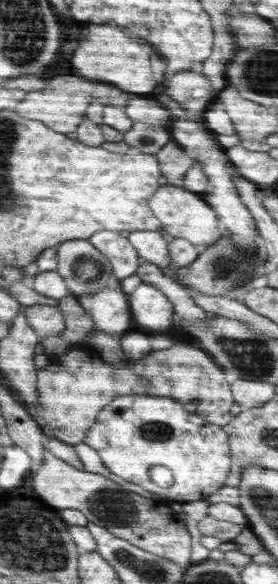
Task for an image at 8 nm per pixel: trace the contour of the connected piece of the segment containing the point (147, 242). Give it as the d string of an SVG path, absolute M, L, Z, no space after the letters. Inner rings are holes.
M133 231L130 232L128 239L132 248L135 248L138 255L147 262L156 264L159 268L171 264L168 238L162 236L159 231Z

